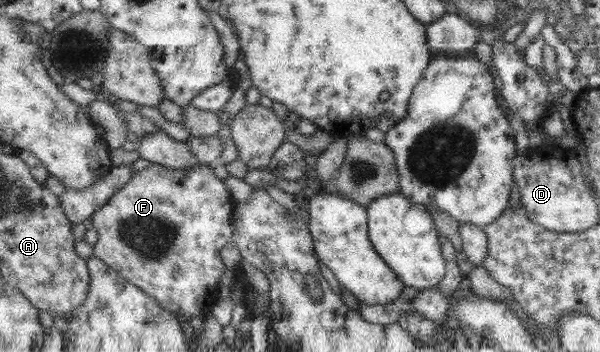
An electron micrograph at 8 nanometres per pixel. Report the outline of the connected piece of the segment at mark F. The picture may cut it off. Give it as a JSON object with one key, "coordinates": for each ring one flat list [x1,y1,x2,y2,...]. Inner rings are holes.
{"coordinates":[[152,163,151,166,145,167,140,171,133,173,133,178,120,188,113,197,107,202,107,205,98,209,91,222,93,229,99,233,99,239,94,246,94,256,104,261,110,268,116,269,128,282,137,285,143,292,149,293,163,308,169,309,173,314,180,312,190,318,195,316,205,317,211,311,211,308,217,304,217,300,224,296,225,291,219,286,219,281,223,272,226,270,225,262,221,258,221,250,225,244,231,244,236,228,234,224,235,203,225,186,223,179,219,178,214,168,205,163,200,163,198,166,191,166,185,170,175,170,157,163]]}

